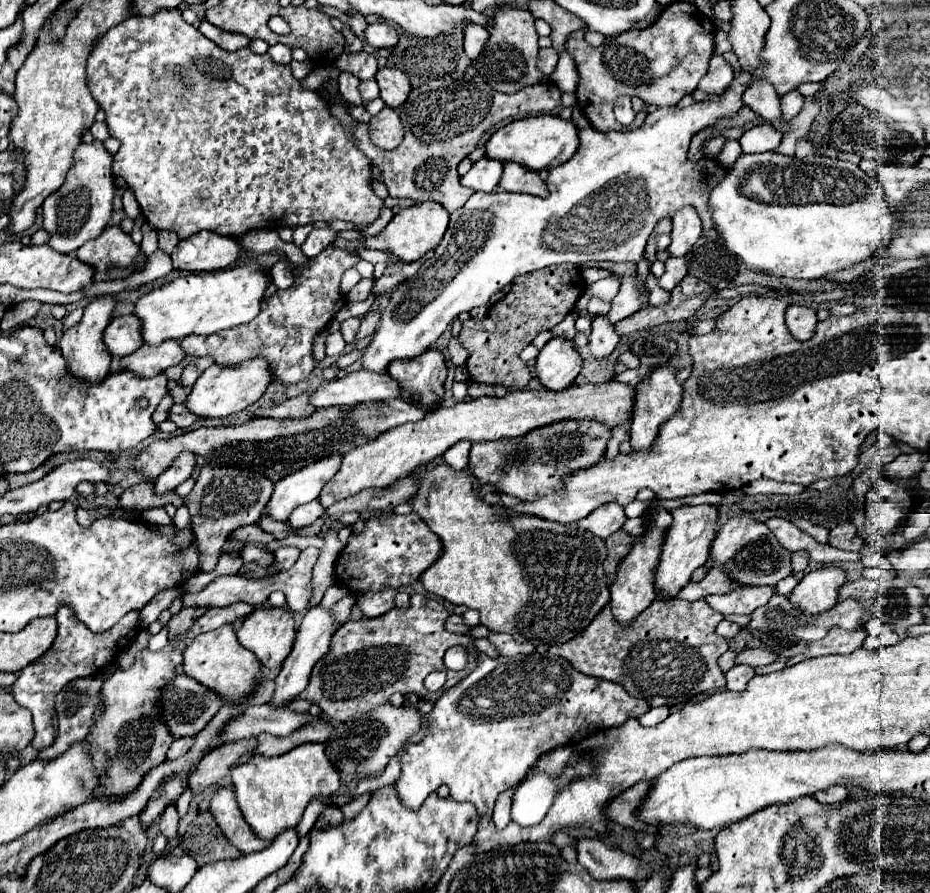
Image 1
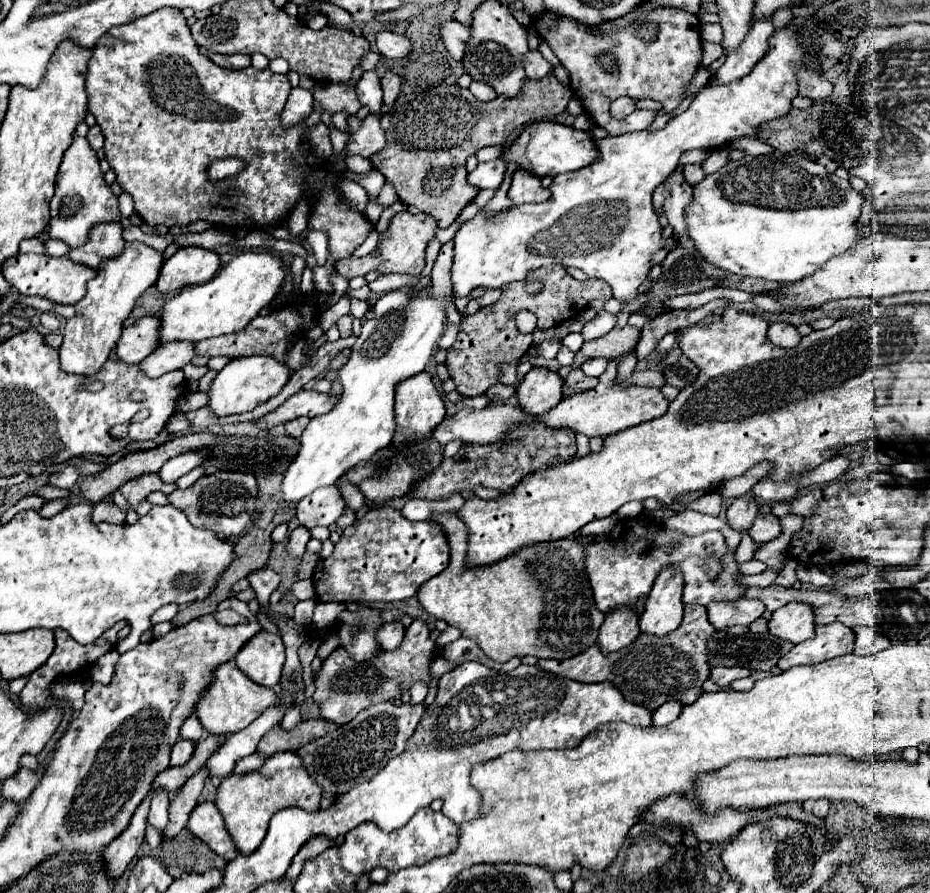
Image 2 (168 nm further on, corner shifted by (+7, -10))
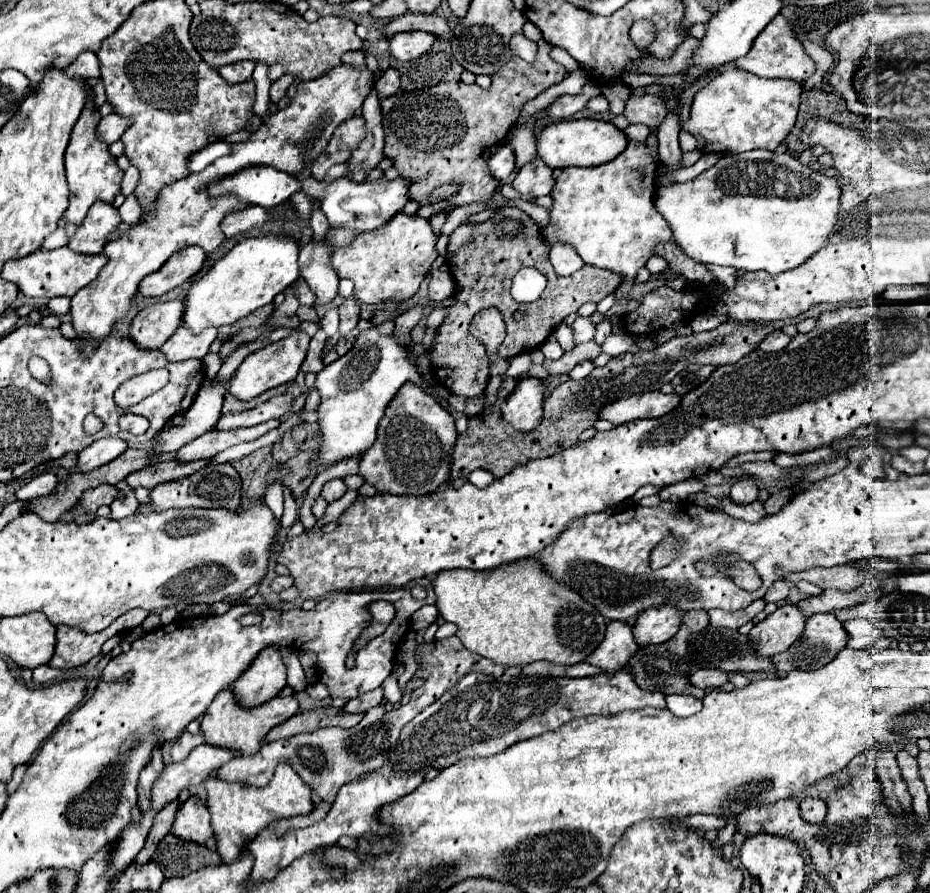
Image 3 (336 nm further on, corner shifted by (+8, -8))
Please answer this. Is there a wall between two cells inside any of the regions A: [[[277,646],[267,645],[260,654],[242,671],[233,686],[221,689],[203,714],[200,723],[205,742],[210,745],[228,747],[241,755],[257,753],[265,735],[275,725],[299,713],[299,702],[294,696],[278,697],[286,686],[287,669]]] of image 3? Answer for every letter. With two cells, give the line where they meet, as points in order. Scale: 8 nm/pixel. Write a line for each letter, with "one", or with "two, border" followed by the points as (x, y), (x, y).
A: two, border (233, 686), (235, 697), (243, 706), (255, 706), (273, 696), (277, 696)

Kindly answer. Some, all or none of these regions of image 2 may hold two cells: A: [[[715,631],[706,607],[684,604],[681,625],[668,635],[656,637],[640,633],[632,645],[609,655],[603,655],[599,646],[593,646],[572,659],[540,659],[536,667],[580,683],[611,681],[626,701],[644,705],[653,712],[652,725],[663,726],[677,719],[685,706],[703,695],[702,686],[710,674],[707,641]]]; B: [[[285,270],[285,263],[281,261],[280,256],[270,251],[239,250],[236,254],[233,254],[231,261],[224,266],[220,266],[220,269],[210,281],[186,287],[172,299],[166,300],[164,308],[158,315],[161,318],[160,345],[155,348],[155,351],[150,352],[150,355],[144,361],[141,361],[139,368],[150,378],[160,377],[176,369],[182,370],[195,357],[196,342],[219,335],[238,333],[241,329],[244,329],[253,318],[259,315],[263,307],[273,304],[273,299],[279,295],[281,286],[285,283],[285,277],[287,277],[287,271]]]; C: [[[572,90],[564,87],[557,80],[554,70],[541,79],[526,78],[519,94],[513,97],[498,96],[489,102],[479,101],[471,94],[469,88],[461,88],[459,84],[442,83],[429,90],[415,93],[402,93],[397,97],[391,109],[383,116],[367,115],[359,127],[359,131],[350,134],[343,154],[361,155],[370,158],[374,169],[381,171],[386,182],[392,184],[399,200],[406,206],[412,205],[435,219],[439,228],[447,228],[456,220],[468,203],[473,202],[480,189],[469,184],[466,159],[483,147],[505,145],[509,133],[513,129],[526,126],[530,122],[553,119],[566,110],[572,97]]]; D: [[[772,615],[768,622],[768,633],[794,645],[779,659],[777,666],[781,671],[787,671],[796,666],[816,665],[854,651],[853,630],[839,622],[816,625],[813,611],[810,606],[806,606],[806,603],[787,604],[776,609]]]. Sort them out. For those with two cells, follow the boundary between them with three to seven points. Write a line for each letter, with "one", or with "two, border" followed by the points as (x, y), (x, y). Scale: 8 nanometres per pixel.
A: two, border (685, 705), (676, 699), (669, 699), (653, 712)
B: two, border (195, 342), (178, 338), (160, 344)
C: two, border (380, 116), (379, 124), (384, 133), (385, 143), (370, 158)
D: two, border (816, 625), (814, 627), (814, 635), (798, 642), (794, 646)

